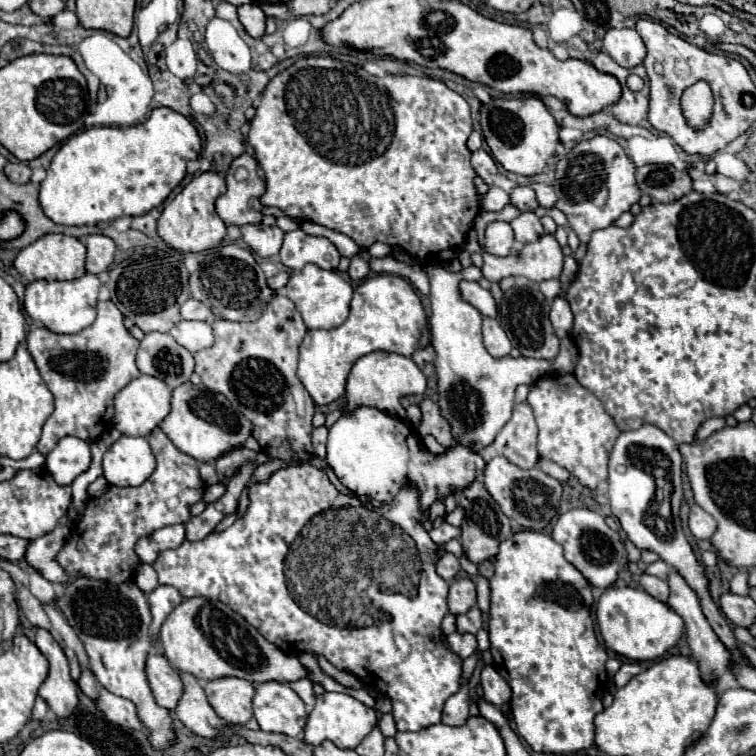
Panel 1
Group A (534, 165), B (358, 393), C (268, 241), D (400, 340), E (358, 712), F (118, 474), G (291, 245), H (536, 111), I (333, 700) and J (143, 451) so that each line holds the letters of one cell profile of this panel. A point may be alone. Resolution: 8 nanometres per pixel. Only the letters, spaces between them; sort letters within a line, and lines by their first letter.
A H
B
C
D
E I
F J
G

